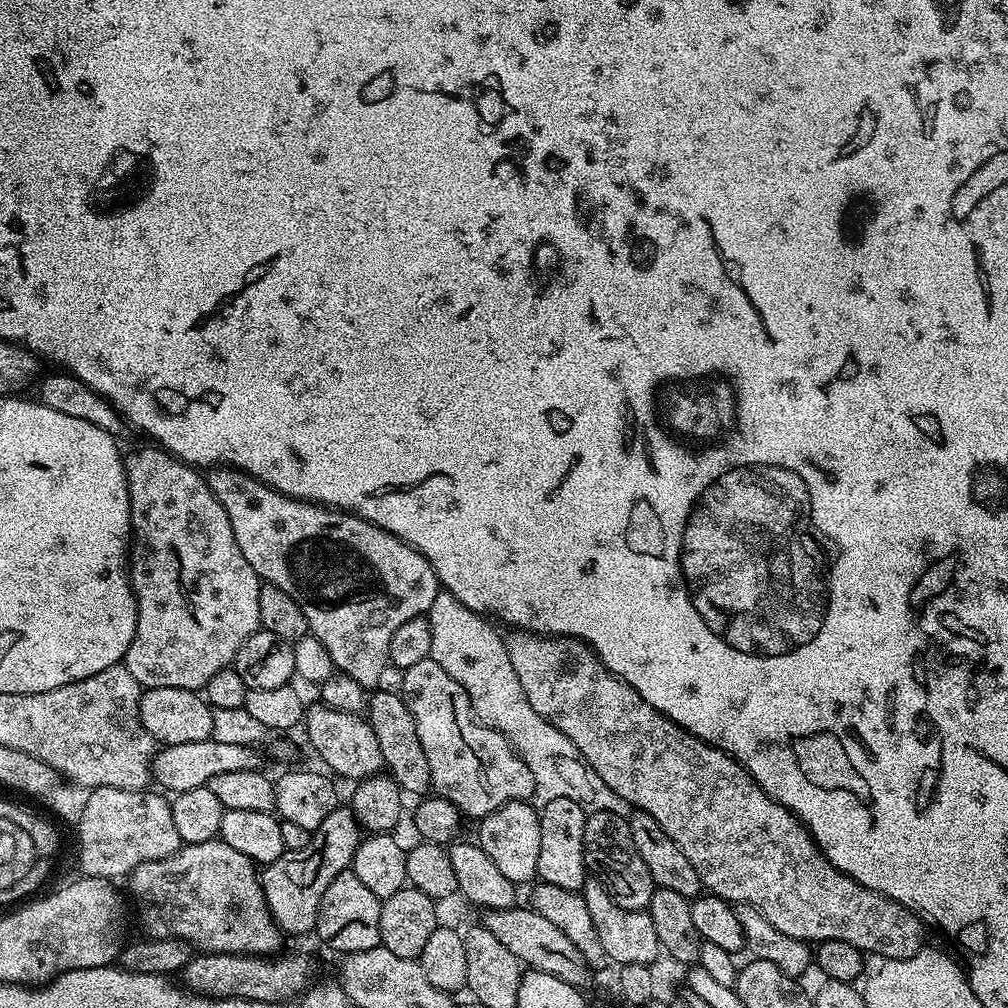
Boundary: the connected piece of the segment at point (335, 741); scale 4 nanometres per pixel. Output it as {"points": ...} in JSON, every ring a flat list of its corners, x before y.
{"points":[[319,702,313,704,313,708,311,705,307,709,303,727,308,728,308,740,312,743,313,750,320,755,321,762,325,764,323,767,329,773,337,772,344,780,359,782,371,776,381,775,385,771,378,738,363,715,334,710]]}

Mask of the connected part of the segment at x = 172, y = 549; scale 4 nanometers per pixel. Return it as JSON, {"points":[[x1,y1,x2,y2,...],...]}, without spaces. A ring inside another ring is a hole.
{"points":[[159,446,140,448,137,452,127,453,124,462,124,473,130,494,130,514,132,515,132,535,134,543,130,548,130,579,132,592,136,595,136,633,130,642,130,650,126,650,123,666,134,674,141,689,145,688,181,688,191,692,203,690,206,682,218,674,218,670,229,667,235,661,238,650,246,638,250,638,260,628,258,618,258,594,260,593,260,575,246,562,242,549,238,546,238,538,234,538,234,526,230,526,230,518,226,518,226,510,222,510,222,502,210,490,207,479,193,465,183,464,177,456,172,456]]}

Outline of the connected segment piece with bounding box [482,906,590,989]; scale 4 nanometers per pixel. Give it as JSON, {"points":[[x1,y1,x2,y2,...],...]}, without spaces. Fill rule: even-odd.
{"points":[[528,906,520,907,487,909,483,913,482,927,490,930,490,934,494,934,494,938,498,938,498,942,502,942,502,946,506,946,506,950,510,950,510,954,514,954,514,958,518,958,525,969,554,974,562,978,562,982,583,989,590,975,590,969,582,954,574,950,574,942,570,942,570,938,566,938,566,934,562,934,558,926,551,924,535,909]]}

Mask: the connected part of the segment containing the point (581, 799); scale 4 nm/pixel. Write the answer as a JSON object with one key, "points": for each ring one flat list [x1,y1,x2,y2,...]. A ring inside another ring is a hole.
{"points":[[441,590,430,605,426,614,430,626,431,660,438,662,454,682,458,682,466,690,472,703,472,713,486,727,500,732,506,737,512,748,530,766,530,774,534,774,534,797,537,805,554,802,554,798,570,798,570,802,578,802,585,813,609,812,627,817,630,805,625,802,589,764,584,761,578,746,566,738,530,706,530,698,526,698,526,690,522,690,522,682,518,682,518,674,514,674,514,666,510,662,508,645,491,628,489,621,479,612,470,610,454,598,454,594]]}

